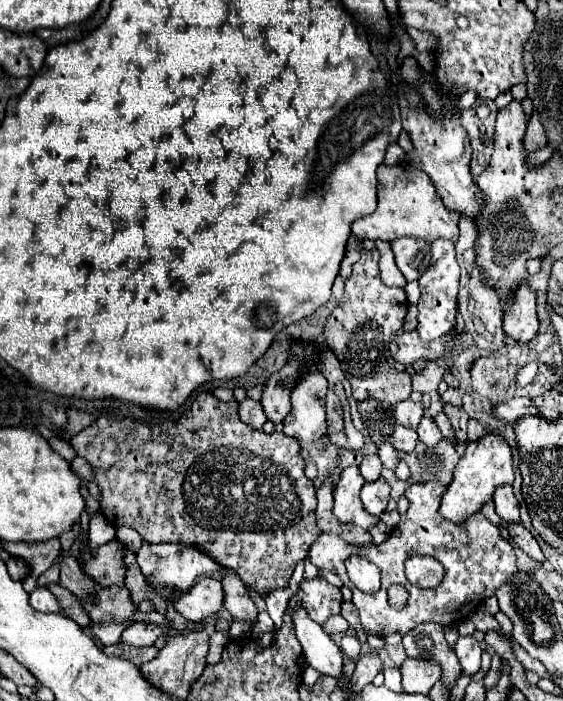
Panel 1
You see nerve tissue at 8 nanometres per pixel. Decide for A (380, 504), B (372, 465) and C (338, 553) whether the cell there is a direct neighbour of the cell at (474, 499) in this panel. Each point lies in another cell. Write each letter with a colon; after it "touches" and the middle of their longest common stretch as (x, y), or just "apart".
A: apart
B: apart
C: touches (446, 517)

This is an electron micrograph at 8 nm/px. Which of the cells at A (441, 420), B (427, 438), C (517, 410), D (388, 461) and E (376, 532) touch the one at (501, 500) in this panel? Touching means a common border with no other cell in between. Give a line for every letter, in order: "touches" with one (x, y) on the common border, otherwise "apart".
A: apart
B: apart
C: apart
D: apart
E: apart

